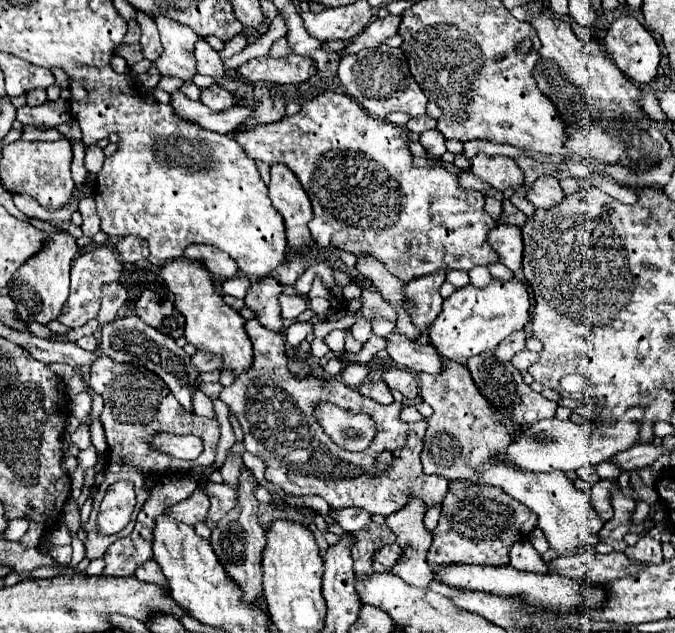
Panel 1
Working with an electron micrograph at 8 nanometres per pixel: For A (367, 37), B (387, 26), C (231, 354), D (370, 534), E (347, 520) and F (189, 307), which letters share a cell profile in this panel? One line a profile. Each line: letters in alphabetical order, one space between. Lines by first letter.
A B
C F
D
E

